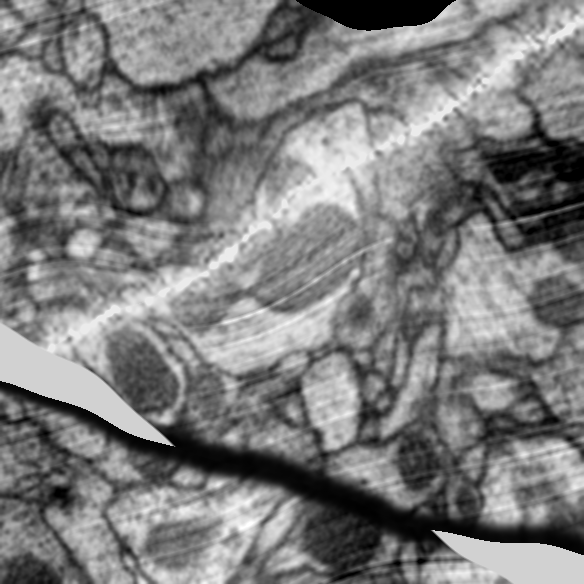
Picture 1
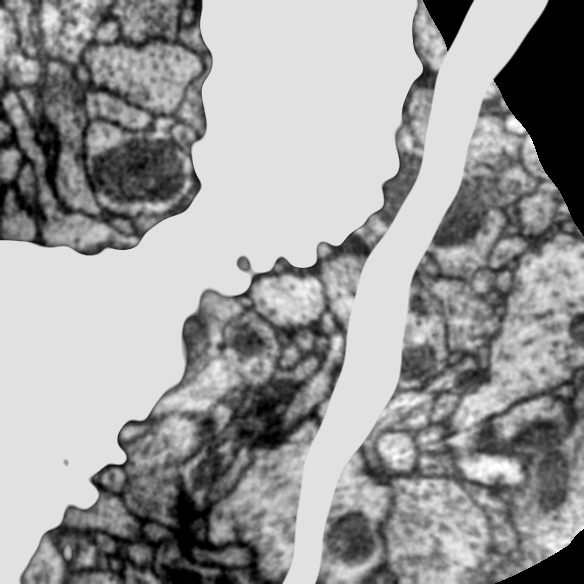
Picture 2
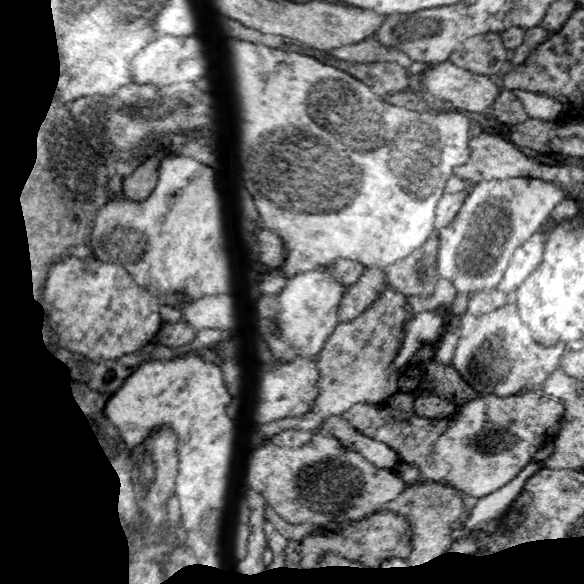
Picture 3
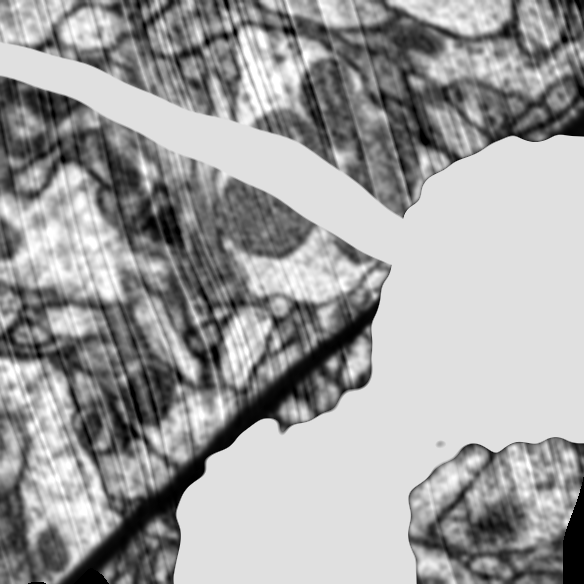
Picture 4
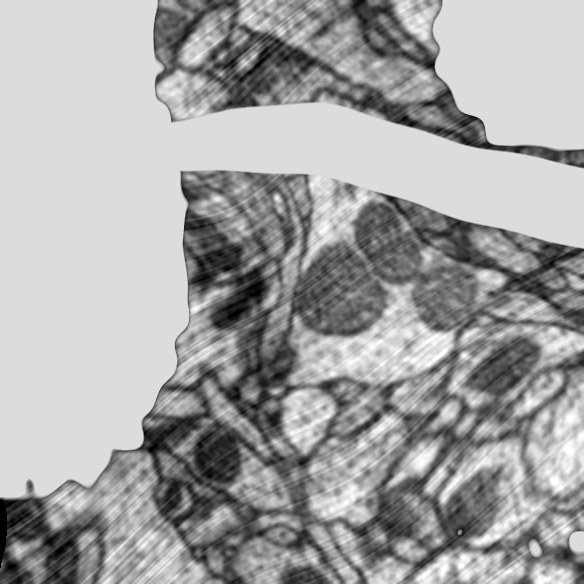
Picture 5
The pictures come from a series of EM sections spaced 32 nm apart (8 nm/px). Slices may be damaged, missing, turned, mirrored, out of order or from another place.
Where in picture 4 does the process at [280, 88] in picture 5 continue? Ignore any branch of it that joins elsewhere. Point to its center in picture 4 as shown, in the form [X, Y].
[199, 15]

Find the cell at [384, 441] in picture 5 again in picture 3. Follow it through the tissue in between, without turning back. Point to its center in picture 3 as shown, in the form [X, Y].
[358, 369]

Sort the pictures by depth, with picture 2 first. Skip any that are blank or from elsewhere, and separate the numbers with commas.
2, 1, 4, 3, 5

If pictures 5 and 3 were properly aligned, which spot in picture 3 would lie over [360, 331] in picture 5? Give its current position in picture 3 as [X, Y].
[344, 210]

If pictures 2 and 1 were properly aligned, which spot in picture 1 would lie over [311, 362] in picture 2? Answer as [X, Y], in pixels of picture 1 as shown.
[397, 378]

